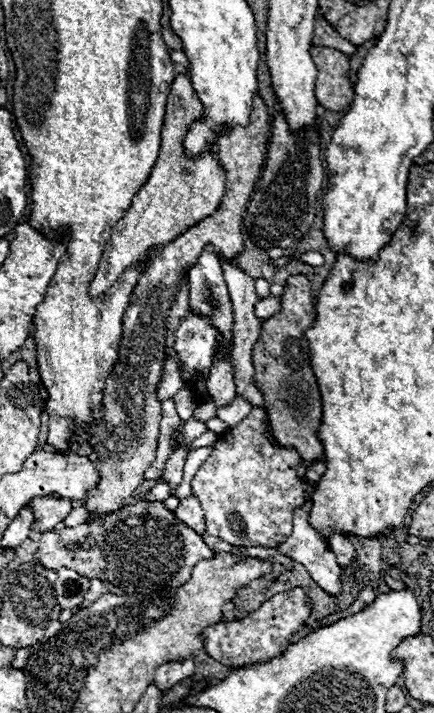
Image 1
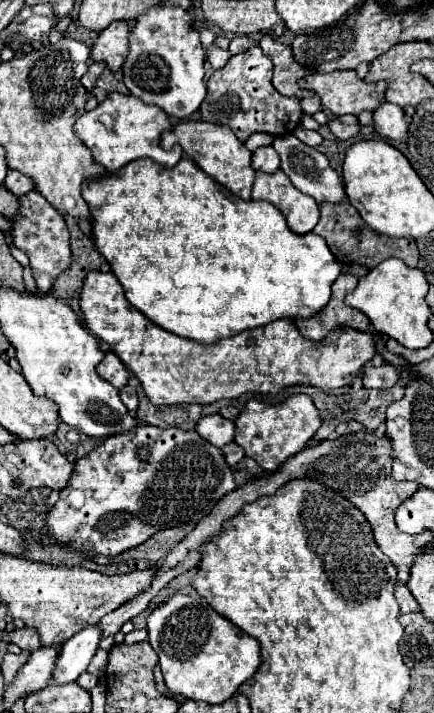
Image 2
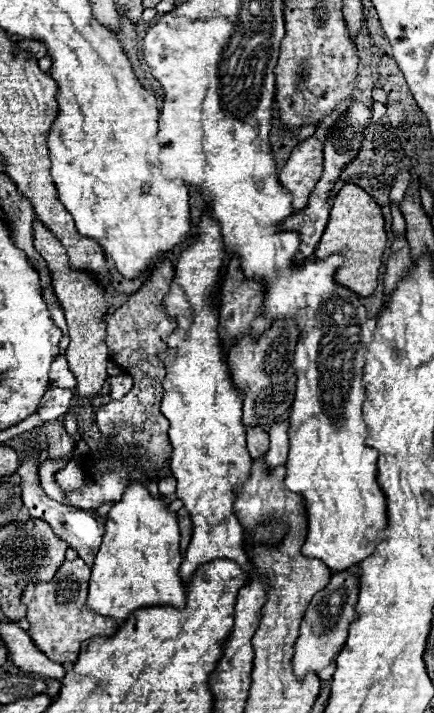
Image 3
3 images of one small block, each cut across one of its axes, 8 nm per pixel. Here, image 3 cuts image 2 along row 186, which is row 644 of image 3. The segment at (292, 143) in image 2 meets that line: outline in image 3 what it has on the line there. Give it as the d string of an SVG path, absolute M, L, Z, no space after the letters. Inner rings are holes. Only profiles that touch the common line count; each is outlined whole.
M340 572L340 574L334 574L330 584L326 588L322 588L310 600L308 610L304 614L304 620L300 624L300 636L296 640L294 658L292 658L292 666L294 666L296 676L302 678L308 672L318 674L322 668L332 664L332 660L342 650L342 646L344 646L344 642L348 638L350 624L356 622L358 592L360 592L358 574L356 572Z

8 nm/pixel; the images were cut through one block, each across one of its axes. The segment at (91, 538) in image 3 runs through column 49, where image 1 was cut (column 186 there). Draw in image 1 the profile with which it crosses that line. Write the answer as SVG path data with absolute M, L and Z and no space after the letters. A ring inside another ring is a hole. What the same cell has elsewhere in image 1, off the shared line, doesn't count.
M188 496L180 502L180 506L174 510L176 518L184 524L188 524L192 530L196 530L198 534L204 534L204 514L202 514L202 506L196 500L196 496Z

